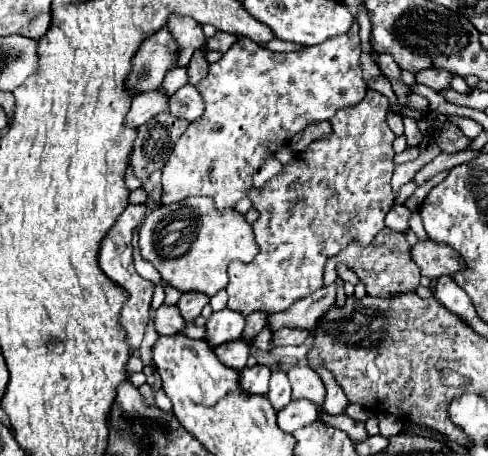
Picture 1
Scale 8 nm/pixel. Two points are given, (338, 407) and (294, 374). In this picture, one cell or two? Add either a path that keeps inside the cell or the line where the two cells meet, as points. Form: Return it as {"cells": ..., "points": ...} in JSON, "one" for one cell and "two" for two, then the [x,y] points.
{"cells":"two","points":[[315,369],[315,371],[318,373],[318,376],[320,376],[320,378],[322,379],[322,382],[324,383],[326,389],[324,403],[319,407]]}

